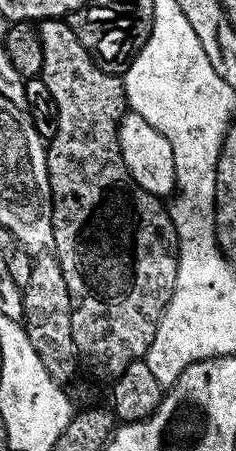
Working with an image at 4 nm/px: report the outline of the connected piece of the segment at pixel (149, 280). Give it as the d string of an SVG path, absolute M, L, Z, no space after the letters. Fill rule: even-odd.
M67 19L42 20L38 24L40 41L42 42L42 70L39 79L46 82L50 94L54 94L54 102L58 106L58 130L54 138L47 145L48 153L48 177L50 178L50 190L52 191L52 248L56 260L62 266L62 274L66 278L66 290L70 290L70 306L72 307L72 329L74 330L74 346L79 363L84 364L100 380L111 382L130 366L130 362L142 360L147 357L150 350L150 342L154 342L154 334L162 314L172 297L174 290L174 278L178 278L178 254L180 243L174 230L172 213L166 207L165 201L147 193L142 186L138 186L127 172L119 150L119 126L120 120L126 113L126 101L124 98L124 81L119 75L103 72L101 68L90 58L90 54L78 42L74 30L68 25Z

